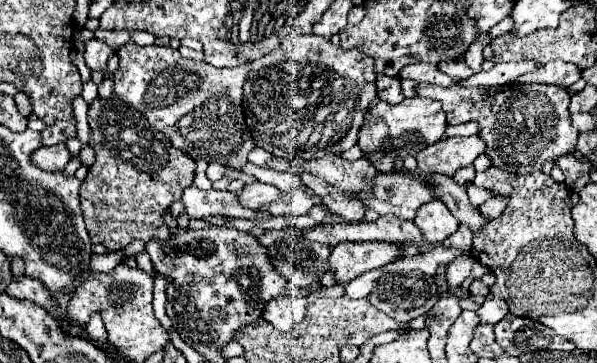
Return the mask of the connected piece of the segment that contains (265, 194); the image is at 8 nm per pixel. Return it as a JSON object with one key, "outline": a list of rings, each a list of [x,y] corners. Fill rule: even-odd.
{"outline":[[[257,182],[257,184],[245,186],[245,190],[237,198],[243,206],[253,208],[253,210],[261,210],[261,208],[269,206],[271,202],[277,202],[279,198],[283,198],[283,192],[279,192],[279,188],[273,184]]]}

